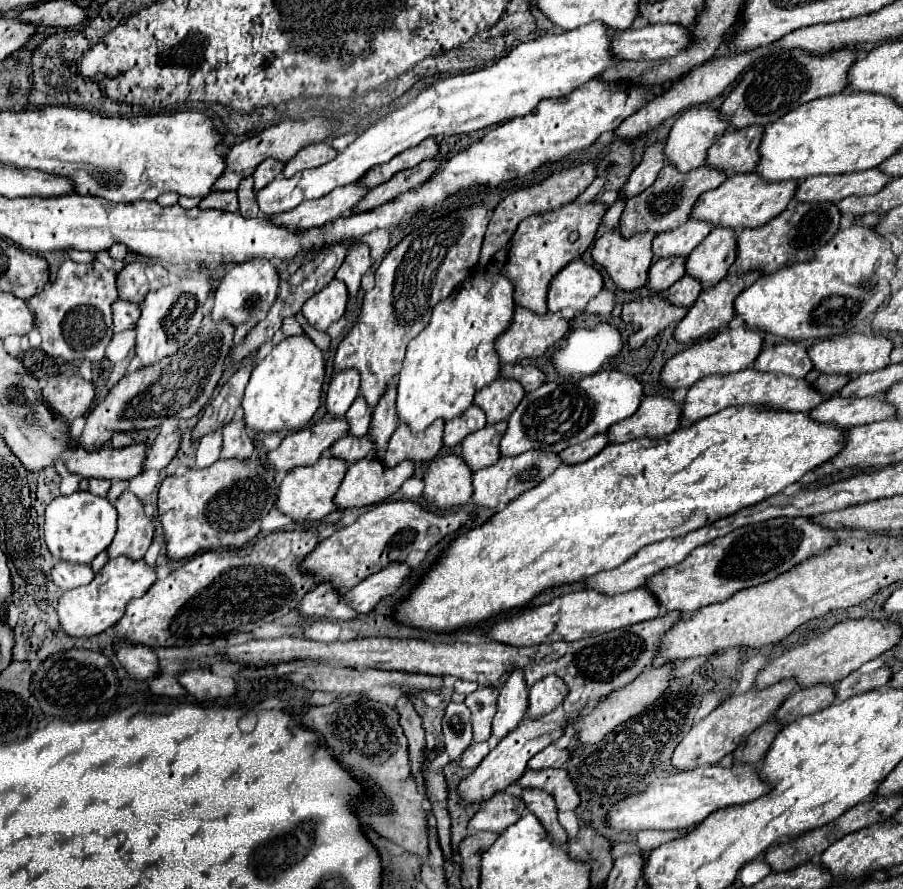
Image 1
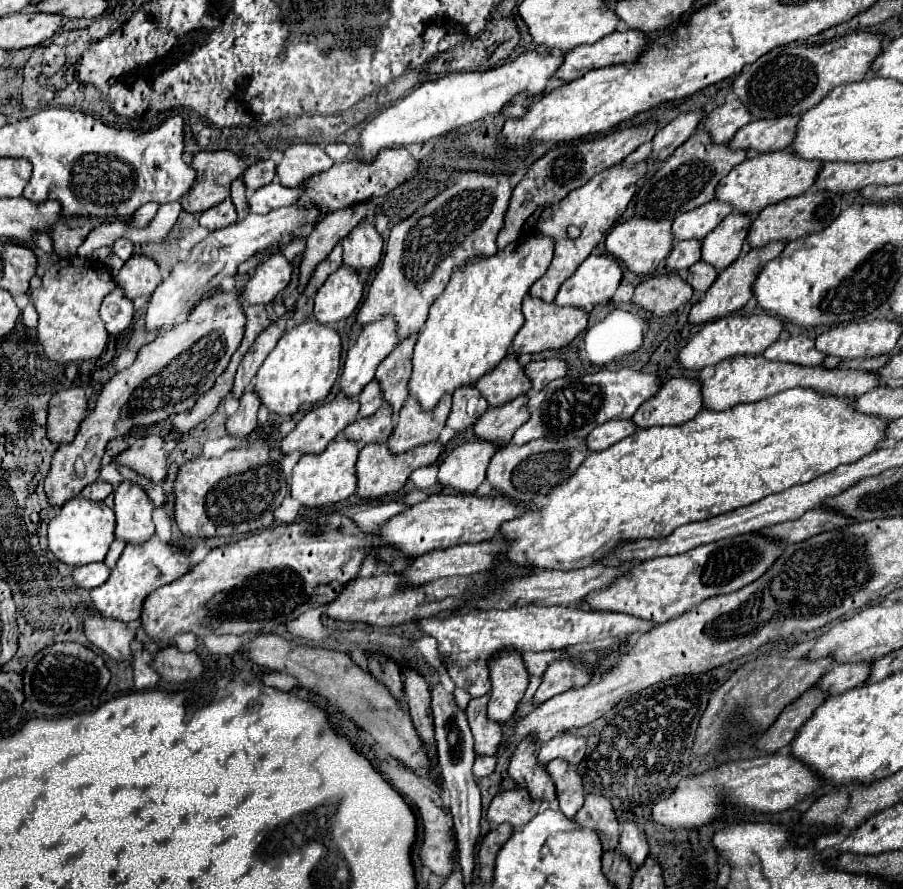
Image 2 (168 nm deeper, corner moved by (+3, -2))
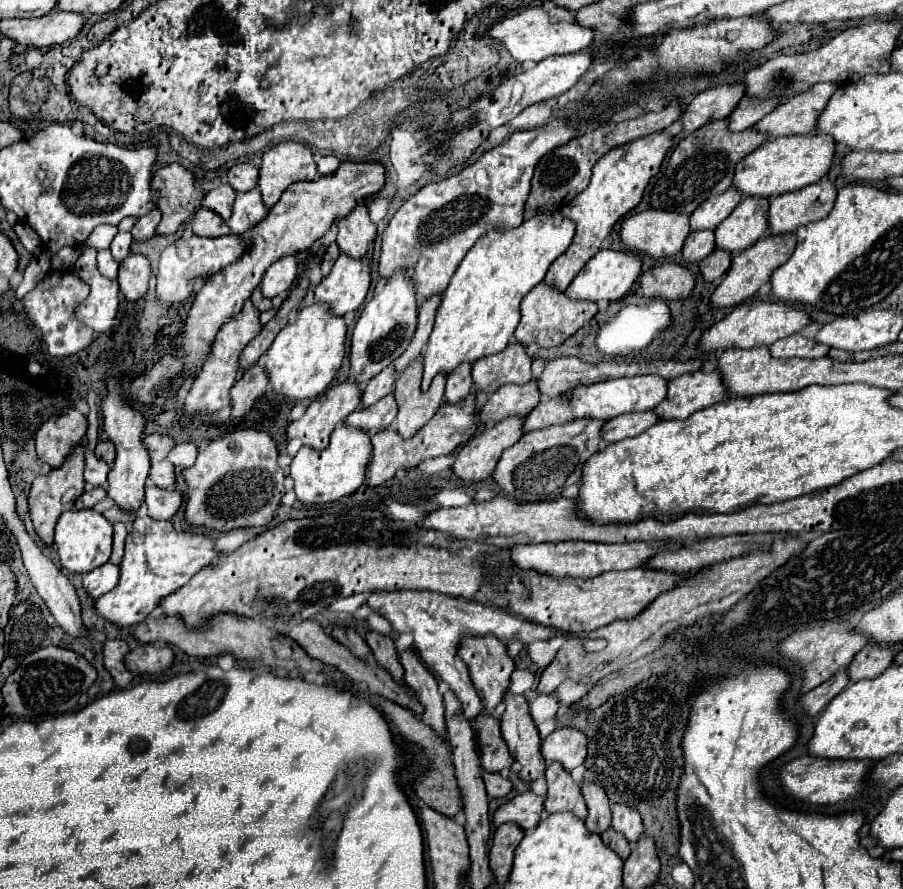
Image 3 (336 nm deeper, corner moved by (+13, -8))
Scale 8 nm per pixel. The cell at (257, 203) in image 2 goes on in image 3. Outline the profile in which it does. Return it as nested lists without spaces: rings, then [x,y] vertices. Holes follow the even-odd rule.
[[[258,189],[246,191],[246,193],[236,193],[236,201],[232,205],[232,217],[226,221],[232,229],[232,233],[240,235],[248,229],[252,229],[254,225],[260,223],[260,219],[264,219],[266,215],[266,207],[262,203],[262,197],[258,195]]]

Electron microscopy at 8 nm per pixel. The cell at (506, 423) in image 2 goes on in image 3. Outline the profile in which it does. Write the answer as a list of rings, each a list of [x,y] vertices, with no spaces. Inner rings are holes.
[[[532,379],[524,385],[508,383],[502,385],[498,391],[494,391],[486,405],[480,411],[480,421],[484,425],[492,425],[506,415],[528,415],[540,401],[540,389],[538,381]]]

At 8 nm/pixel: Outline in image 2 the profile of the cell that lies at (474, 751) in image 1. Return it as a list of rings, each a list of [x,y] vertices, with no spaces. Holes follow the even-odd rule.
[[[476,755],[476,761],[474,761],[474,777],[484,777],[484,775],[490,775],[496,767],[496,759],[494,757],[488,757],[488,755]]]

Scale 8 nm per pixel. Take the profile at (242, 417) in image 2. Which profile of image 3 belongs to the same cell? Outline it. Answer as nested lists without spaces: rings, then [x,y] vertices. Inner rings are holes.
[[[260,363],[248,367],[230,391],[234,401],[232,417],[242,417],[246,411],[250,411],[250,405],[254,405],[254,401],[266,391],[266,387],[268,387],[266,369]]]

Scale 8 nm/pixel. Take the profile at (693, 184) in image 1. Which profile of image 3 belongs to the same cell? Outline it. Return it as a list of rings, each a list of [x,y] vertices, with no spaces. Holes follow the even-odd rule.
[[[728,119],[712,121],[690,133],[676,145],[668,165],[664,167],[664,177],[660,175],[650,191],[650,205],[654,209],[692,213],[704,199],[726,191],[732,185],[736,163],[740,163],[748,153],[758,149],[768,139],[768,135],[758,133],[756,129],[734,133],[728,129],[728,123]]]

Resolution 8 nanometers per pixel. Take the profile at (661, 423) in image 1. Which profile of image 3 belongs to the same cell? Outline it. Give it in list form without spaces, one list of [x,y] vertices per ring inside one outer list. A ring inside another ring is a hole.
[[[714,369],[710,373],[696,371],[696,373],[686,373],[686,375],[680,375],[680,377],[672,379],[668,383],[668,395],[656,407],[656,411],[658,411],[660,419],[686,419],[692,413],[696,413],[698,409],[706,409],[706,407],[710,407],[714,403],[720,403],[720,401],[726,401],[726,399],[728,399],[728,389],[726,389],[718,369]]]

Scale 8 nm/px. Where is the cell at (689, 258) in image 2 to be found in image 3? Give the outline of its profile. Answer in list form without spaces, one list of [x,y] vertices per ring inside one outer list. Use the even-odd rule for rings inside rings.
[[[702,229],[702,231],[692,231],[684,243],[684,259],[686,261],[702,261],[716,249],[714,245],[714,231],[712,229]]]

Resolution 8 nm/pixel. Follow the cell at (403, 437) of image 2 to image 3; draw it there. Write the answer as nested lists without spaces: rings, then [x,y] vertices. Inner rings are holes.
[[[422,355],[420,359],[414,359],[414,363],[406,367],[406,371],[402,371],[394,389],[394,397],[398,401],[398,415],[394,427],[402,437],[412,437],[422,425],[426,425],[432,419],[432,415],[444,401],[446,373],[436,375],[428,391],[422,391],[420,383]]]

